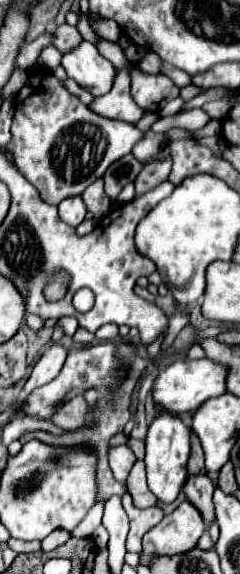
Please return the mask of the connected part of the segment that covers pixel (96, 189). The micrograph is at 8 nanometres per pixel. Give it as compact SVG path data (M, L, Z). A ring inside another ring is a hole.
M102 178L94 180L94 182L82 192L82 200L86 202L86 208L94 214L96 220L100 220L102 216L107 216L110 212L111 200L105 194Z

